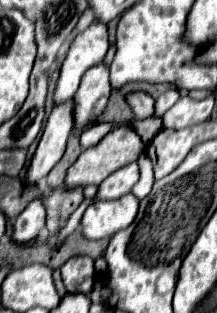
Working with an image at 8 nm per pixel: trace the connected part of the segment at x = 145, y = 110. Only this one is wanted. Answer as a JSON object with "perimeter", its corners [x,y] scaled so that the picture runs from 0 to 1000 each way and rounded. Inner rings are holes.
{"perimeter":[[[654,294],[599,300],[590,326],[599,326],[608,351],[618,351],[627,383],[664,383],[664,377],[700,377],[710,371],[710,319],[682,300],[654,300]]]}

